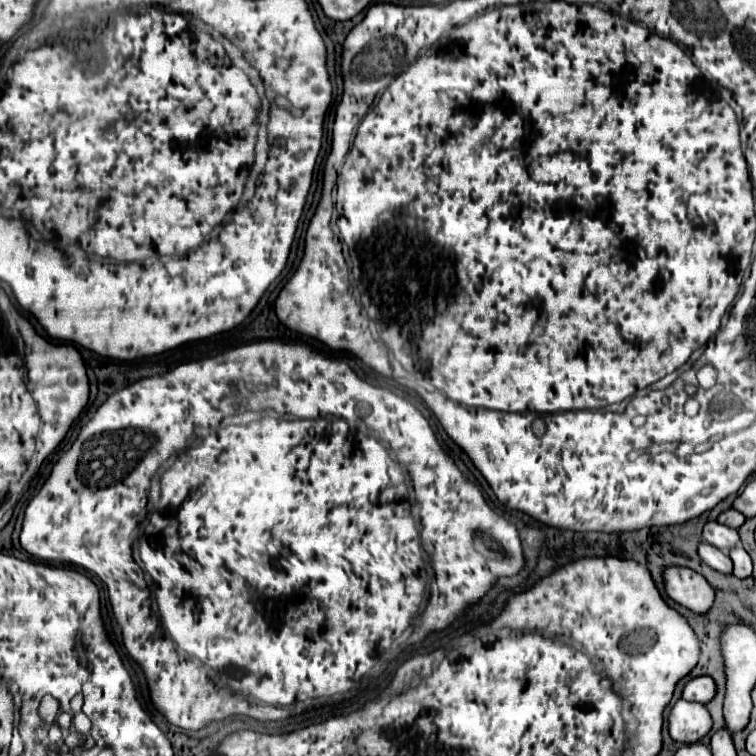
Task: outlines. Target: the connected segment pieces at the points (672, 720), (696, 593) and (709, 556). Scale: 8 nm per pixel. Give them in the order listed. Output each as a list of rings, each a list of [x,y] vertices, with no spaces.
[[[678,700],[668,716],[670,738],[682,744],[698,742],[710,730],[710,726],[712,718],[706,706],[688,700]]]
[[[668,566],[662,572],[666,594],[692,612],[706,612],[714,604],[714,590],[694,570],[682,566]]]
[[[700,542],[698,544],[698,556],[702,558],[704,564],[708,564],[710,568],[722,572],[722,574],[730,574],[732,572],[732,560],[728,558],[728,554],[724,554],[722,550],[706,544],[706,542]]]

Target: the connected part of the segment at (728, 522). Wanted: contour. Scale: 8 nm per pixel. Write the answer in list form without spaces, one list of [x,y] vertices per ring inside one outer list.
[[[734,508],[722,512],[722,514],[716,518],[716,522],[724,524],[724,526],[730,526],[730,528],[740,528],[740,526],[744,524],[744,520],[746,520],[746,516],[740,514],[740,512],[734,510]]]

